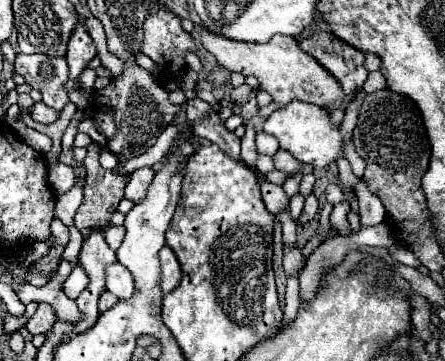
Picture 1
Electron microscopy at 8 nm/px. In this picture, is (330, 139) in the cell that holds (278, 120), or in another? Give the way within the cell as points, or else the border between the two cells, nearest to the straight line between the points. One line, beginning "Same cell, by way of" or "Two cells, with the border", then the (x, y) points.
Same cell, by way of (300, 137)

